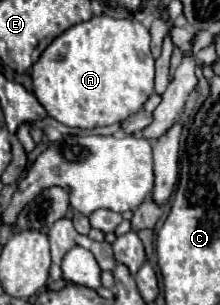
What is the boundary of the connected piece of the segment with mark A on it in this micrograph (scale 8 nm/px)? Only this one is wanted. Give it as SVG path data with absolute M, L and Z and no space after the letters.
M94 16L60 34L32 66L34 96L64 126L110 126L136 114L154 92L150 34L136 20Z

